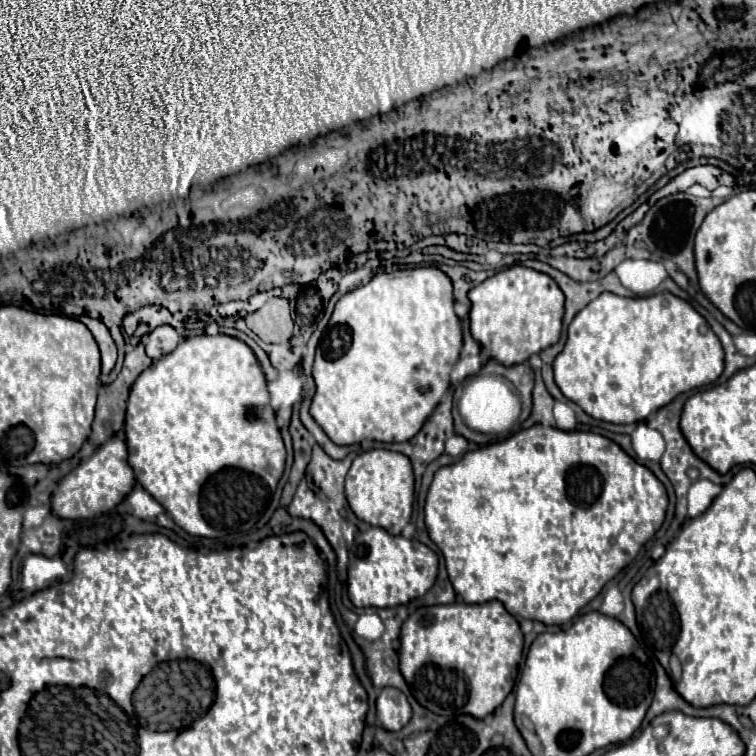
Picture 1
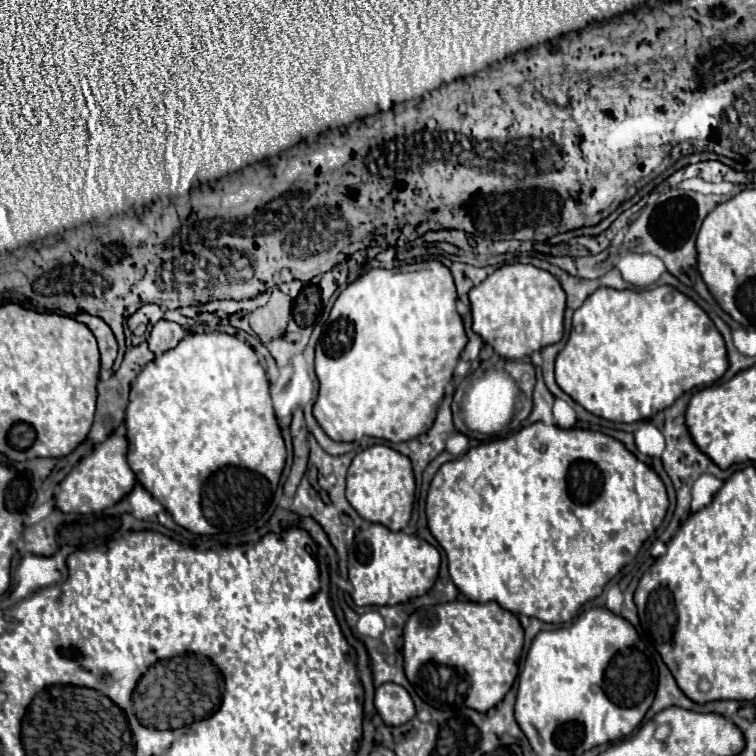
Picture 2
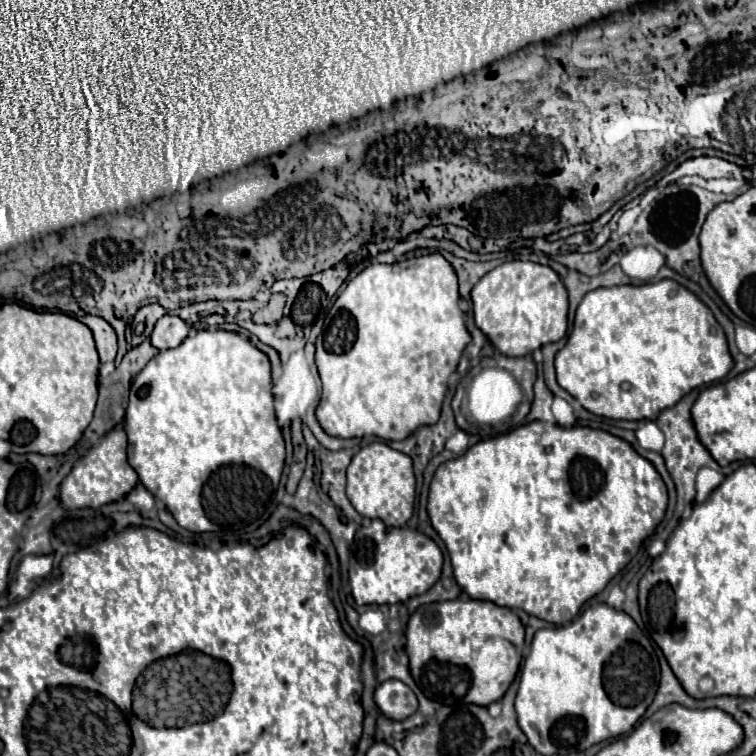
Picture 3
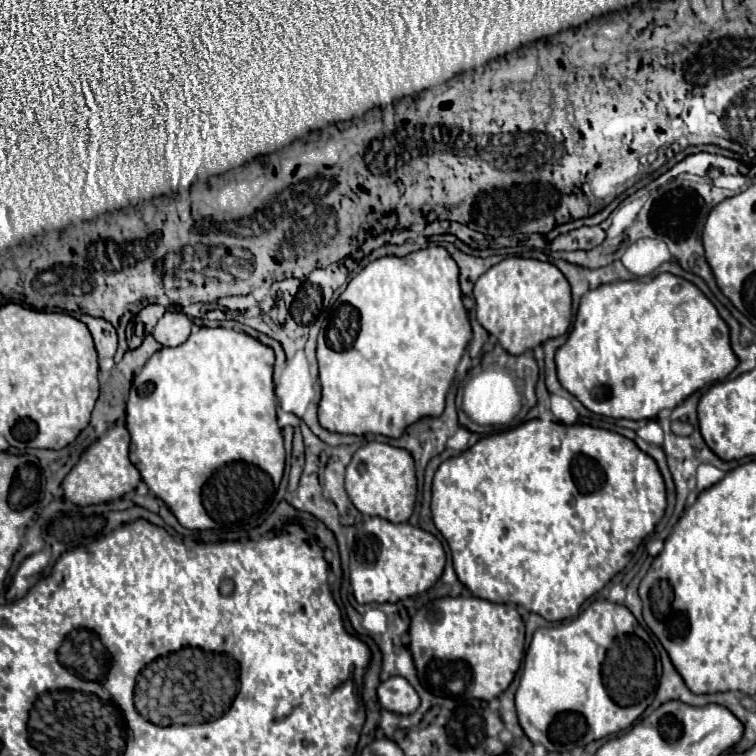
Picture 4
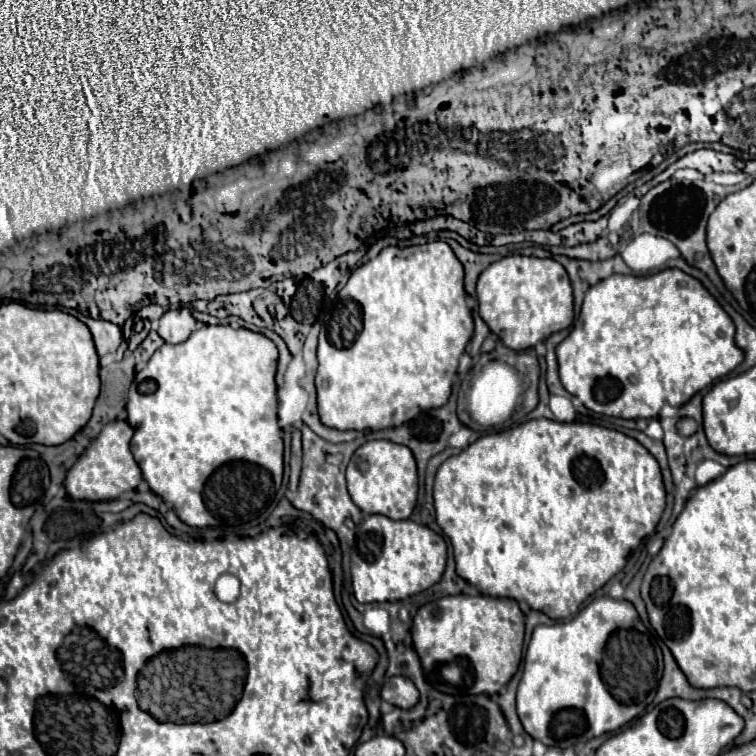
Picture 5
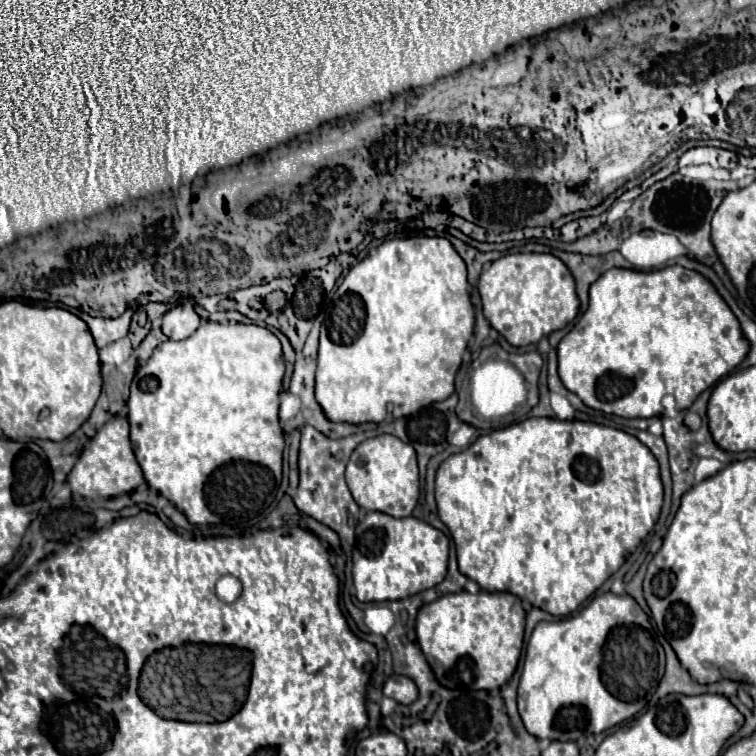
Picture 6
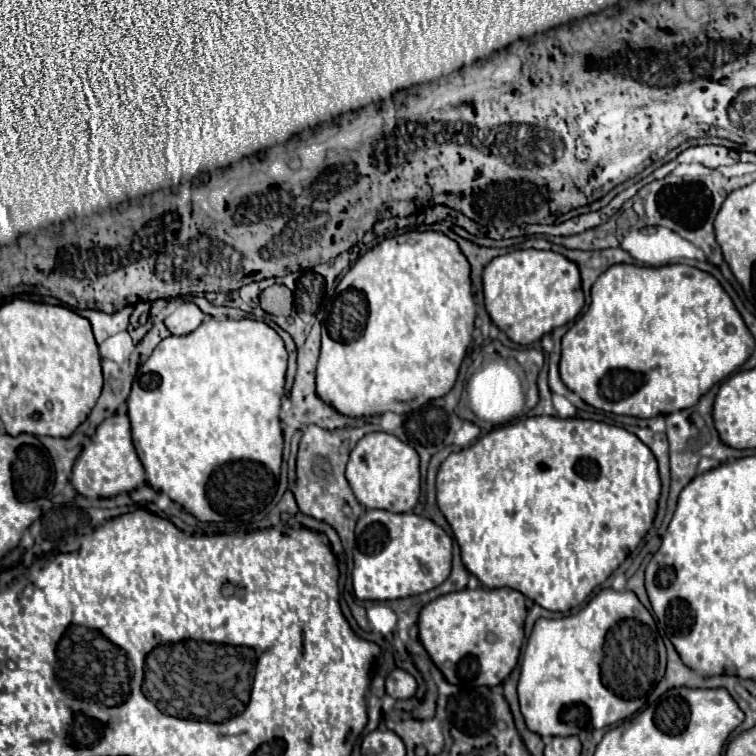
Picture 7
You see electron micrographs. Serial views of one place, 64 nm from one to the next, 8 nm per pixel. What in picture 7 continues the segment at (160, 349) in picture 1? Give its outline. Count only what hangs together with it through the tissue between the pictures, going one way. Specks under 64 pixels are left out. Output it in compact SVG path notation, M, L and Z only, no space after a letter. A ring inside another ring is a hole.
M178 302L170 314L164 318L166 328L170 330L170 334L174 336L186 336L190 332L194 332L204 320L204 314L200 312L200 308L194 302Z

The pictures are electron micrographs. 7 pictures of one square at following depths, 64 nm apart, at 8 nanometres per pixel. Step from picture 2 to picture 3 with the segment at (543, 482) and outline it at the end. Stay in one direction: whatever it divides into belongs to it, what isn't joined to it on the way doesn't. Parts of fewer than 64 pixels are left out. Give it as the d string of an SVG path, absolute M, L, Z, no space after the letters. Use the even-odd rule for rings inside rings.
M536 420L536 422L530 422L526 426L512 430L508 434L482 440L482 442L474 444L472 448L468 448L464 456L440 464L440 468L436 470L432 484L430 484L428 516L430 516L434 530L446 544L456 582L470 598L490 600L504 608L520 608L520 610L524 610L540 620L546 620L550 624L566 624L580 612L580 606L586 600L600 594L606 588L606 584L636 556L644 538L652 536L656 526L662 522L666 504L668 504L668 494L666 494L666 486L664 486L660 474L626 440L616 438L602 430L586 428L586 426L560 428L556 424Z

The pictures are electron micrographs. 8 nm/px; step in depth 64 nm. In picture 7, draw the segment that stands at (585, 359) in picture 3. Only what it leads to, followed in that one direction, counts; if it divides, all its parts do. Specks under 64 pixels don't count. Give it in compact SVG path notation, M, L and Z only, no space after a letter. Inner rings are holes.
M614 264L602 272L600 280L592 286L588 312L582 314L562 338L560 378L586 404L598 410L652 418L656 414L692 408L700 396L714 386L714 382L722 382L742 366L752 350L752 334L736 312L730 296L710 274L684 264L660 268Z

